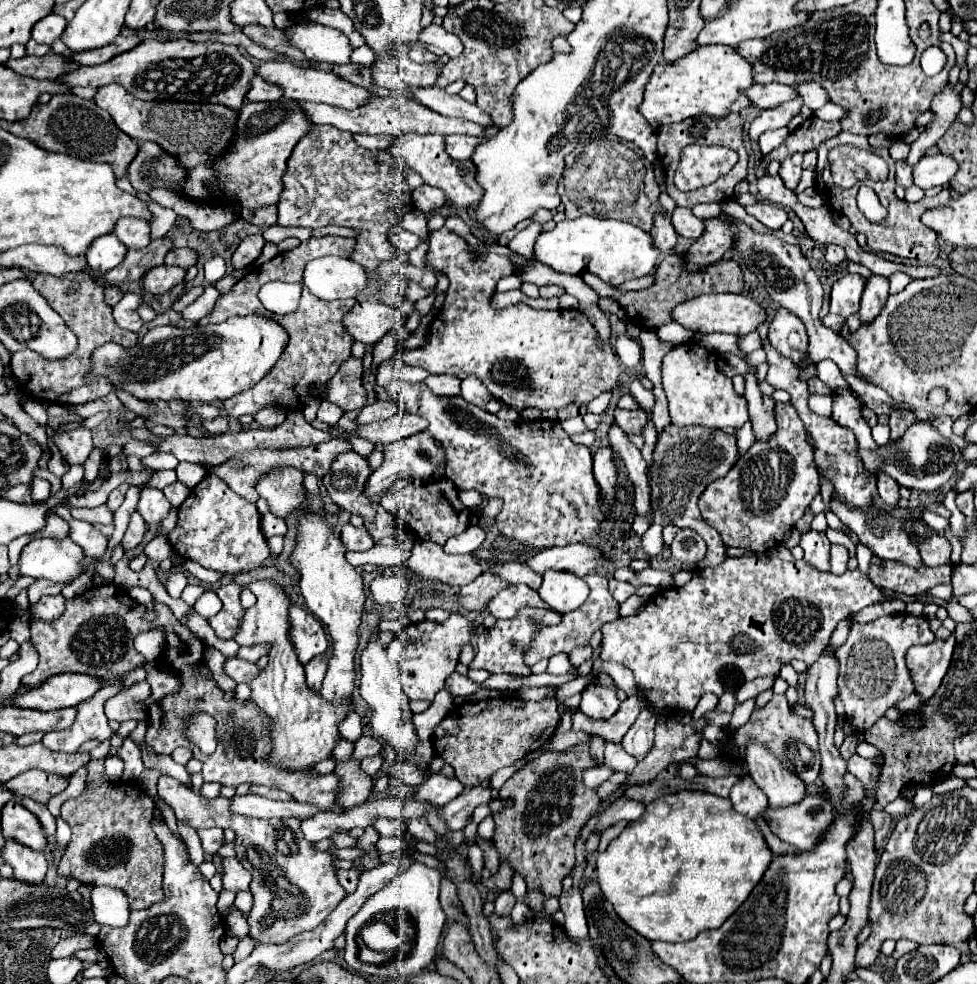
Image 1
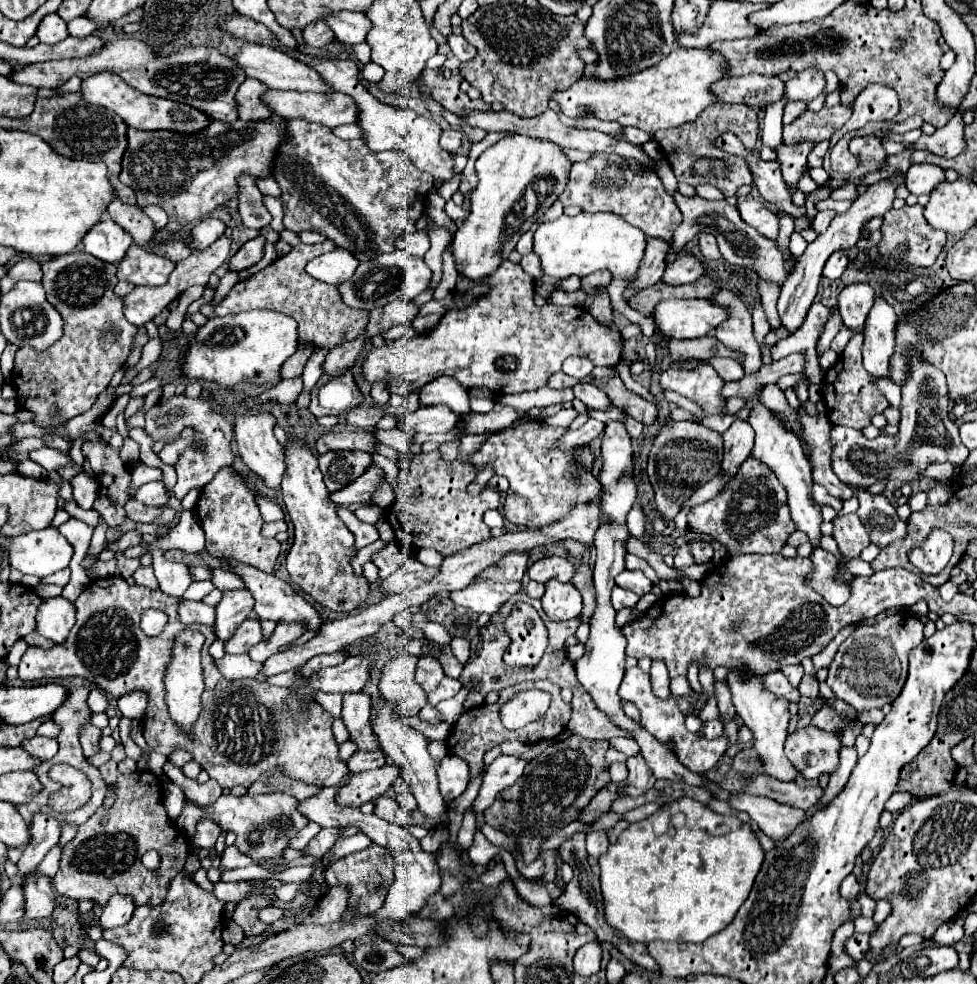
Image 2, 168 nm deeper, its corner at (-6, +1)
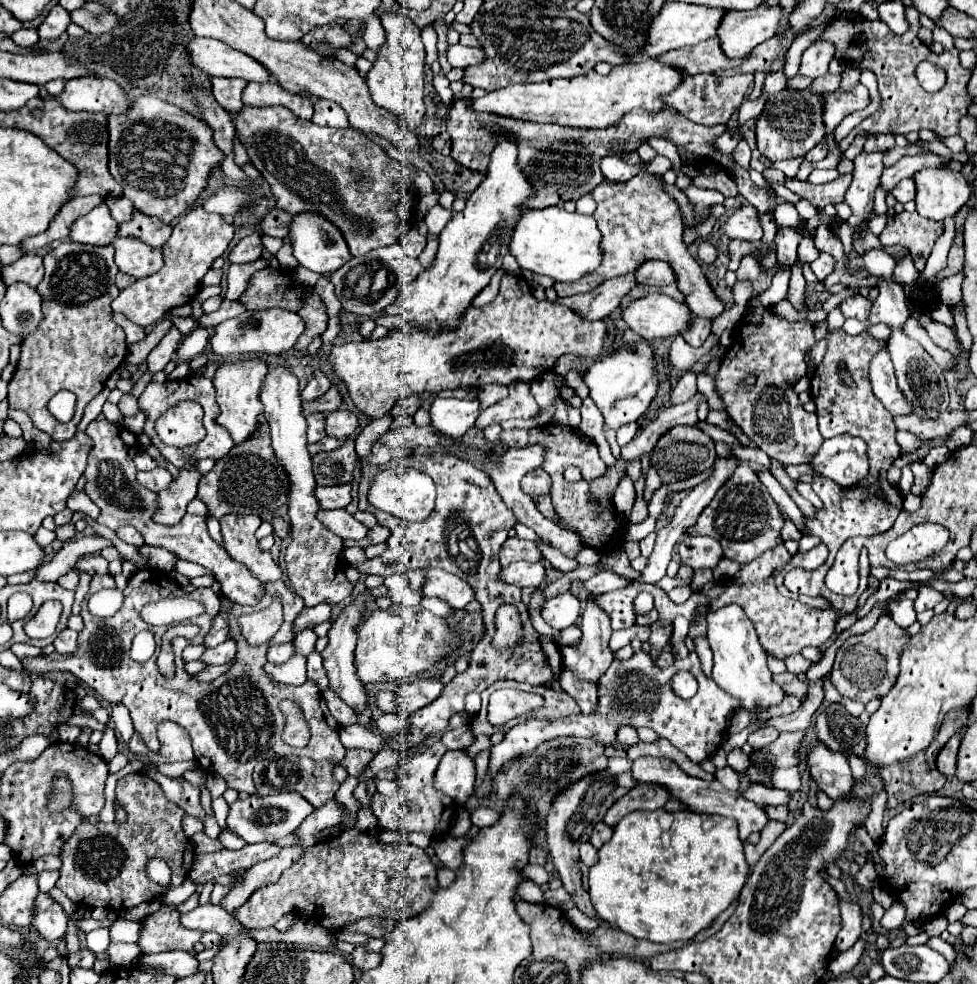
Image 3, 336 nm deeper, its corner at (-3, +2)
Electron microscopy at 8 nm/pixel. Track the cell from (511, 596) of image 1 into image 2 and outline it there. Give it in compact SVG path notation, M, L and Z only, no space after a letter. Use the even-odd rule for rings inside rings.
M474 579L468 587L460 591L452 591L448 597L456 605L462 605L474 613L496 613L502 603L508 601L510 595L518 593L522 583L490 583L490 579Z

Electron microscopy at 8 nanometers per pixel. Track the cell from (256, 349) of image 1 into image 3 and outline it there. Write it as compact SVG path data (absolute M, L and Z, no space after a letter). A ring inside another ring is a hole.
M271 308L271 310L259 310L259 312L243 312L237 318L225 320L219 326L215 326L215 334L211 336L211 352L229 358L233 354L281 354L289 348L295 346L297 338L305 330L305 324L299 314L281 310L281 308Z

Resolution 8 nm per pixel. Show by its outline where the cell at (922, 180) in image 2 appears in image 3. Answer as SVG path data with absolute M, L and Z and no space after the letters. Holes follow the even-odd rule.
M913 178L901 180L901 182L893 188L893 196L895 196L901 204L913 200L913 198L915 198L915 180L913 180Z

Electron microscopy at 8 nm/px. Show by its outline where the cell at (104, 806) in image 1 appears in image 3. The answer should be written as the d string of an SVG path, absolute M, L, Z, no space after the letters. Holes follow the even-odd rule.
M145 772L123 776L117 782L117 800L127 812L125 822L103 824L83 820L61 850L63 866L59 870L57 888L63 890L77 906L87 904L91 908L101 906L121 912L141 902L161 898L167 888L147 878L147 858L157 856L169 864L173 870L171 886L179 886L193 866L193 846L181 828L185 812L165 798L161 786L157 786L153 778ZM149 798L153 798L153 802Z

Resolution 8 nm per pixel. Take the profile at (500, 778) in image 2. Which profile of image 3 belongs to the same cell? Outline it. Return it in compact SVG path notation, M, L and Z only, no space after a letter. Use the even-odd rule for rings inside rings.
M641 652L633 654L629 660L613 660L609 670L605 672L605 678L599 682L599 710L591 716L577 714L573 718L557 718L557 720L527 720L523 724L513 726L501 744L495 744L491 748L489 756L489 774L491 780L501 772L501 768L519 758L521 754L531 754L539 744L559 738L559 736L575 736L575 738L593 738L601 744L609 744L615 740L617 726L631 724L633 728L647 726L655 730L659 736L667 738L677 750L681 750L689 760L701 764L707 760L723 742L725 730L727 730L727 716L737 708L737 700L729 698L715 682L703 674L699 658L695 652L689 652L685 660L675 660L669 668L659 668L651 662L651 656ZM679 670L693 672L695 680L699 682L699 690L691 700L683 700L673 692L671 680Z

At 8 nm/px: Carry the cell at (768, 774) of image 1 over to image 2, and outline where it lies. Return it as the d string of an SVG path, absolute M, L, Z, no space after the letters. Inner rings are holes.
M744 665L730 669L728 671L728 687L732 693L732 705L736 707L736 713L742 717L744 725L754 733L754 749L760 753L762 759L762 767L766 771L766 775L776 777L780 781L794 781L798 771L792 767L792 763L788 761L788 757L784 755L784 741L786 741L786 727L788 727L788 699L784 697L776 697L774 693L770 693L764 683L762 677L756 673L750 673Z

